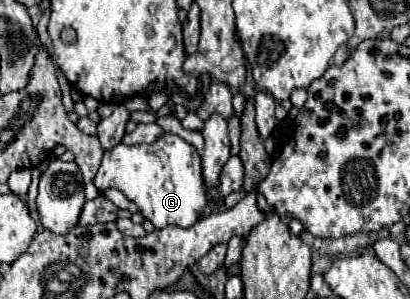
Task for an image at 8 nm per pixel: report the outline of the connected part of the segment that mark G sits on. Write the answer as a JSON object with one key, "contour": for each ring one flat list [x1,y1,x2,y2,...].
{"contour":[[164,132,160,140,148,146,118,144,116,148,104,152,94,184,100,194,108,188,120,190,158,230,172,224,180,228,196,224,202,208,208,204,206,184,202,178,202,162,196,148,168,132]]}

